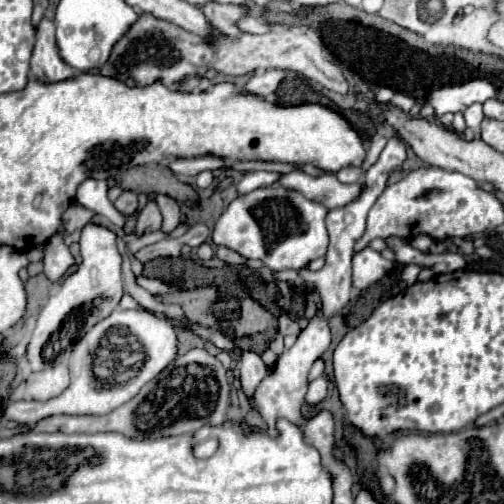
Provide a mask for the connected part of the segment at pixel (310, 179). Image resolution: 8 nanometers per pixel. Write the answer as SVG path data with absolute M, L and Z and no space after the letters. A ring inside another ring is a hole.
M301 171L287 173L273 185L297 189L307 199L317 199L317 201L325 203L329 209L339 209L339 207L349 205L351 201L355 201L361 195L361 191L365 187L361 181L351 183L351 185L343 185L337 181L335 173L309 175L309 173L301 173Z

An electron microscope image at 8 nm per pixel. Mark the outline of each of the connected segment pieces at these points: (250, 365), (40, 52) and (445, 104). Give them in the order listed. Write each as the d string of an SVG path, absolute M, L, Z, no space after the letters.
M245 351L243 357L239 359L239 383L247 399L253 399L255 389L259 387L265 375L267 375L267 367L263 365L261 357L253 351Z
M47 17L41 19L35 31L35 49L31 55L31 73L41 81L61 81L73 77L77 71L67 65L55 43L55 23Z
M471 79L463 85L441 87L429 95L429 103L435 107L435 115L441 117L445 113L457 113L471 103L483 103L485 99L497 97L497 87L489 79Z

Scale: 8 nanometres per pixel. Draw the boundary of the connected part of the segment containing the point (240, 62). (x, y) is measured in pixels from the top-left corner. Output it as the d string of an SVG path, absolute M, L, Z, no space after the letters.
M209 3L203 7L203 13L207 17L207 21L211 25L217 25L219 33L221 33L221 39L219 43L213 43L213 41L205 41L203 37L191 33L191 31L185 31L181 27L177 27L175 23L169 23L165 19L157 19L155 15L149 15L149 13L139 13L137 21L127 29L127 33L113 45L113 51L107 59L107 63L101 67L101 75L105 77L115 77L115 79L121 79L121 81L127 81L129 77L135 79L137 85L149 85L157 79L161 79L167 87L175 87L175 85L181 85L187 77L203 77L209 69L215 69L219 73L225 73L225 75L245 75L245 73L251 73L251 71L261 71L261 69L291 69L303 77L307 77L309 81L315 81L319 85L323 85L325 89L329 91L337 91L341 95L347 95L349 93L349 83L343 75L343 69L325 59L323 55L323 43L321 43L321 37L313 31L313 29L307 29L307 27L277 27L265 35L253 35L253 33L245 33L239 29L239 21L245 19L249 15L249 9L245 5L219 5L219 3Z

